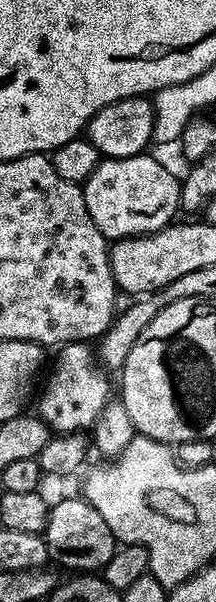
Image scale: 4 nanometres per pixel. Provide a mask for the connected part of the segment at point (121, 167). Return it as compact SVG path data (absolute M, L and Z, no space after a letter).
M144 152L137 156L129 156L128 158L103 158L99 163L99 167L87 178L86 182L82 183L85 208L89 208L89 216L93 216L93 224L97 224L97 228L103 234L104 238L118 240L120 238L135 238L139 234L152 234L161 228L172 225L176 221L177 215L175 213L180 213L181 210L179 205L180 179L178 177L174 178L157 159L150 158L149 155L150 153Z

